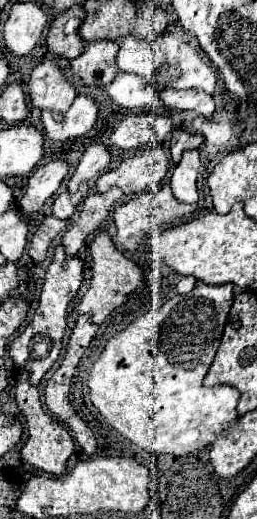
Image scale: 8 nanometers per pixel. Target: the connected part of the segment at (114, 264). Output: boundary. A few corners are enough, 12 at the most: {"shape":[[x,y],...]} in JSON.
{"shape":[[106,232],[90,244],[92,284],[76,312],[100,324],[144,284]]}

